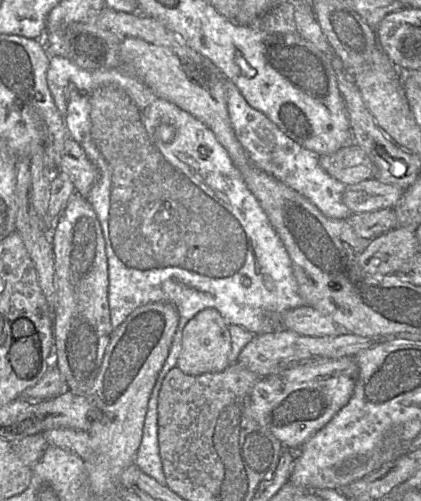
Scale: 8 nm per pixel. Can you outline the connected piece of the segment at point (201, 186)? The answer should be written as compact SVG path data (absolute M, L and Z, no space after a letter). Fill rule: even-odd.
M48 53L47 56L49 59L49 67L46 73L47 86L59 114L64 118L68 137L81 145L87 157L98 171L98 178L92 186L87 199L97 215L105 241L105 254L108 271L108 303L112 329L114 330L118 327L136 308L148 303L169 302L176 307L178 312L178 323L169 352L158 372L149 395L142 429L142 438L134 458L134 463L144 473L154 478L160 484L166 484L158 443L158 394L165 375L177 364L177 358L181 350L182 331L186 323L199 311L206 308L214 308L220 313L227 325L239 325L250 331L252 334L261 334L267 312L275 312L276 314L281 315L288 310L304 306L305 304L299 294L298 284L293 273L292 262L289 254L279 235L273 228L268 216L267 219L265 219L265 224L261 224L257 216L252 216L252 214L250 214L250 216L245 216L245 210L242 209L241 206L235 207L234 197L229 199L229 194L237 193L237 185L231 186L230 184L235 181L234 179L237 179L239 170L237 168L226 168L220 163L220 160L206 160L206 156L204 155L206 155L207 150L205 148L224 148L218 142L210 128L190 113L180 109L175 104L158 97L145 83L134 75L116 68L85 70L65 58L50 56ZM65 87L67 87L69 94L68 102L63 94L63 89ZM164 123L172 125L175 129L175 136L173 140L168 143L163 143L154 139L156 128ZM196 154L202 154L202 162L198 162Z

